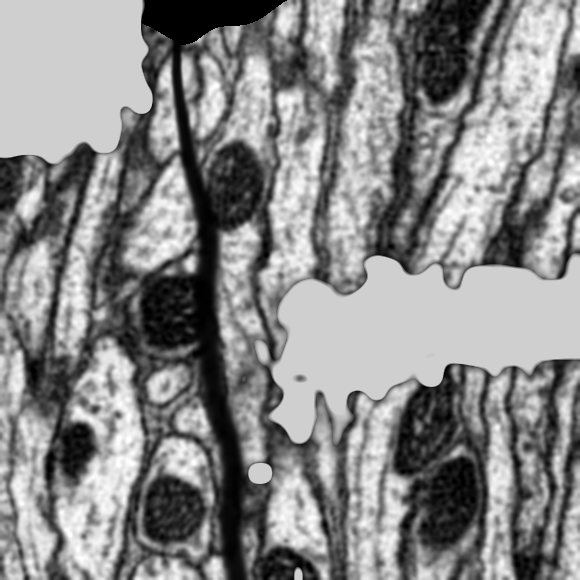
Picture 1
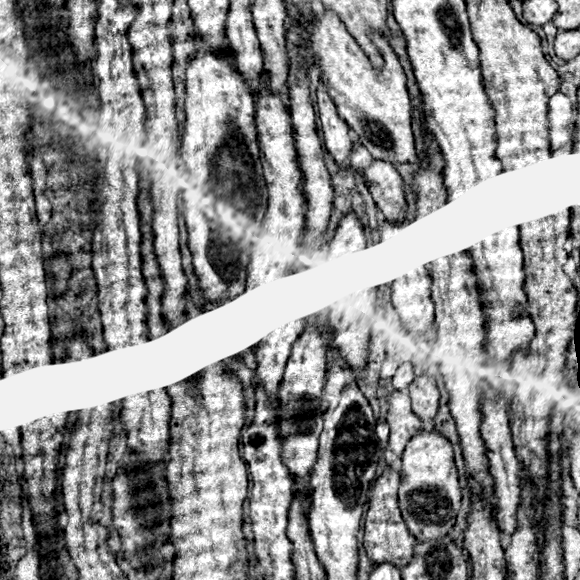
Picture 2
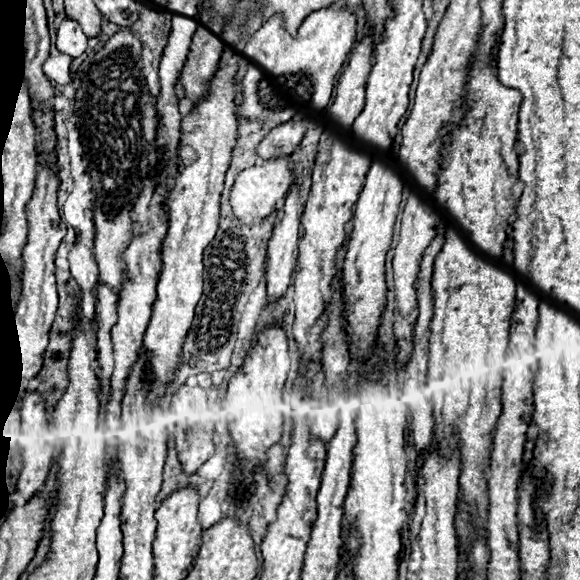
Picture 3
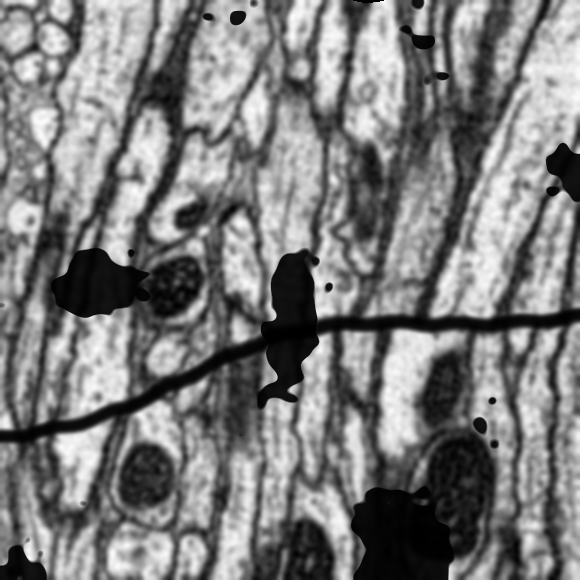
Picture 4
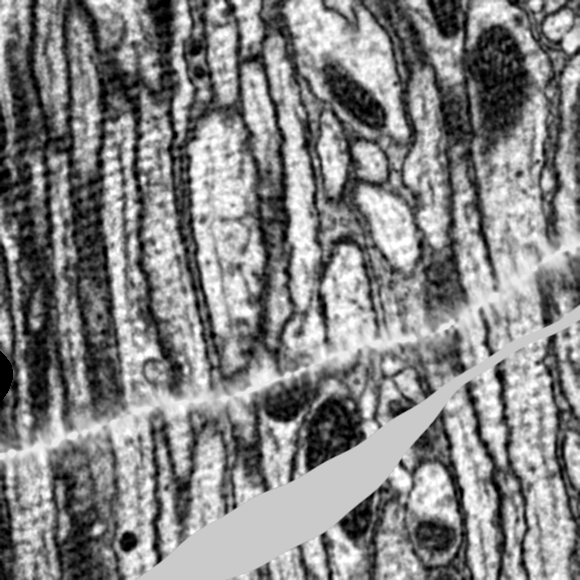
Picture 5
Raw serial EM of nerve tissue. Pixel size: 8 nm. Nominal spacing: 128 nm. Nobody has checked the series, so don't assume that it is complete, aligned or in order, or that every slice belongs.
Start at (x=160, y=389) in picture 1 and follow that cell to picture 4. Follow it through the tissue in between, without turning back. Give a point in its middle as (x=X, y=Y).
(x=167, y=352)

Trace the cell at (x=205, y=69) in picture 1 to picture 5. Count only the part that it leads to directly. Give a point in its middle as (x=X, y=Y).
(x=333, y=148)

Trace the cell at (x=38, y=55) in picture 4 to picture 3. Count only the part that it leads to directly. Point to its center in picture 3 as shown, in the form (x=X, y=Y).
(x=71, y=40)

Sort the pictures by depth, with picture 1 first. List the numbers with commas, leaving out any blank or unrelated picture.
1, 4, 2, 5, 3

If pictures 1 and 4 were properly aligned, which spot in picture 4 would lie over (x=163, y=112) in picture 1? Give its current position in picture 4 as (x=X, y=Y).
(x=179, y=92)

